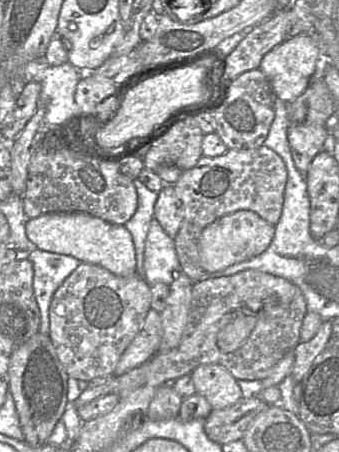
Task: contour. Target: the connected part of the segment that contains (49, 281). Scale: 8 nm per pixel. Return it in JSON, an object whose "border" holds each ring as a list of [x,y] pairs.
{"border":[[[36,248],[28,255],[28,259],[33,264],[33,291],[40,311],[40,329],[43,335],[50,334],[49,328],[49,307],[56,290],[64,280],[80,265],[80,261],[68,255],[51,253]]]}

